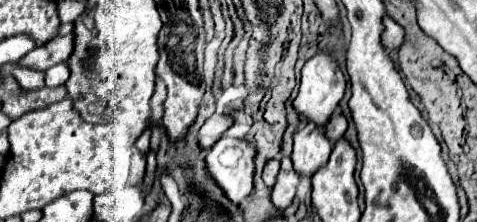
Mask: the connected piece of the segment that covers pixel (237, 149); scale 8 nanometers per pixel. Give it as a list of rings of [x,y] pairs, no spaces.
[[[220,138],[206,156],[206,170],[224,196],[242,206],[254,188],[256,148],[244,140]]]

